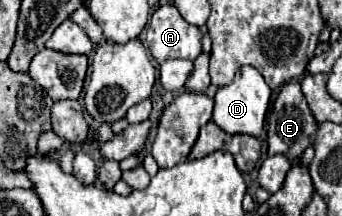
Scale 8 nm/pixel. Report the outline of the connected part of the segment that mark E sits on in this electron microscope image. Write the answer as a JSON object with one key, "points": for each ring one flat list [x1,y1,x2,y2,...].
{"points":[[287,82,281,92,275,98,273,110,269,112,269,120,267,120,267,140,269,140,269,156,273,154,285,154,291,162,297,160,307,146,311,146,311,142,315,140,315,130,317,130,317,122,303,98,301,86,299,82]]}

